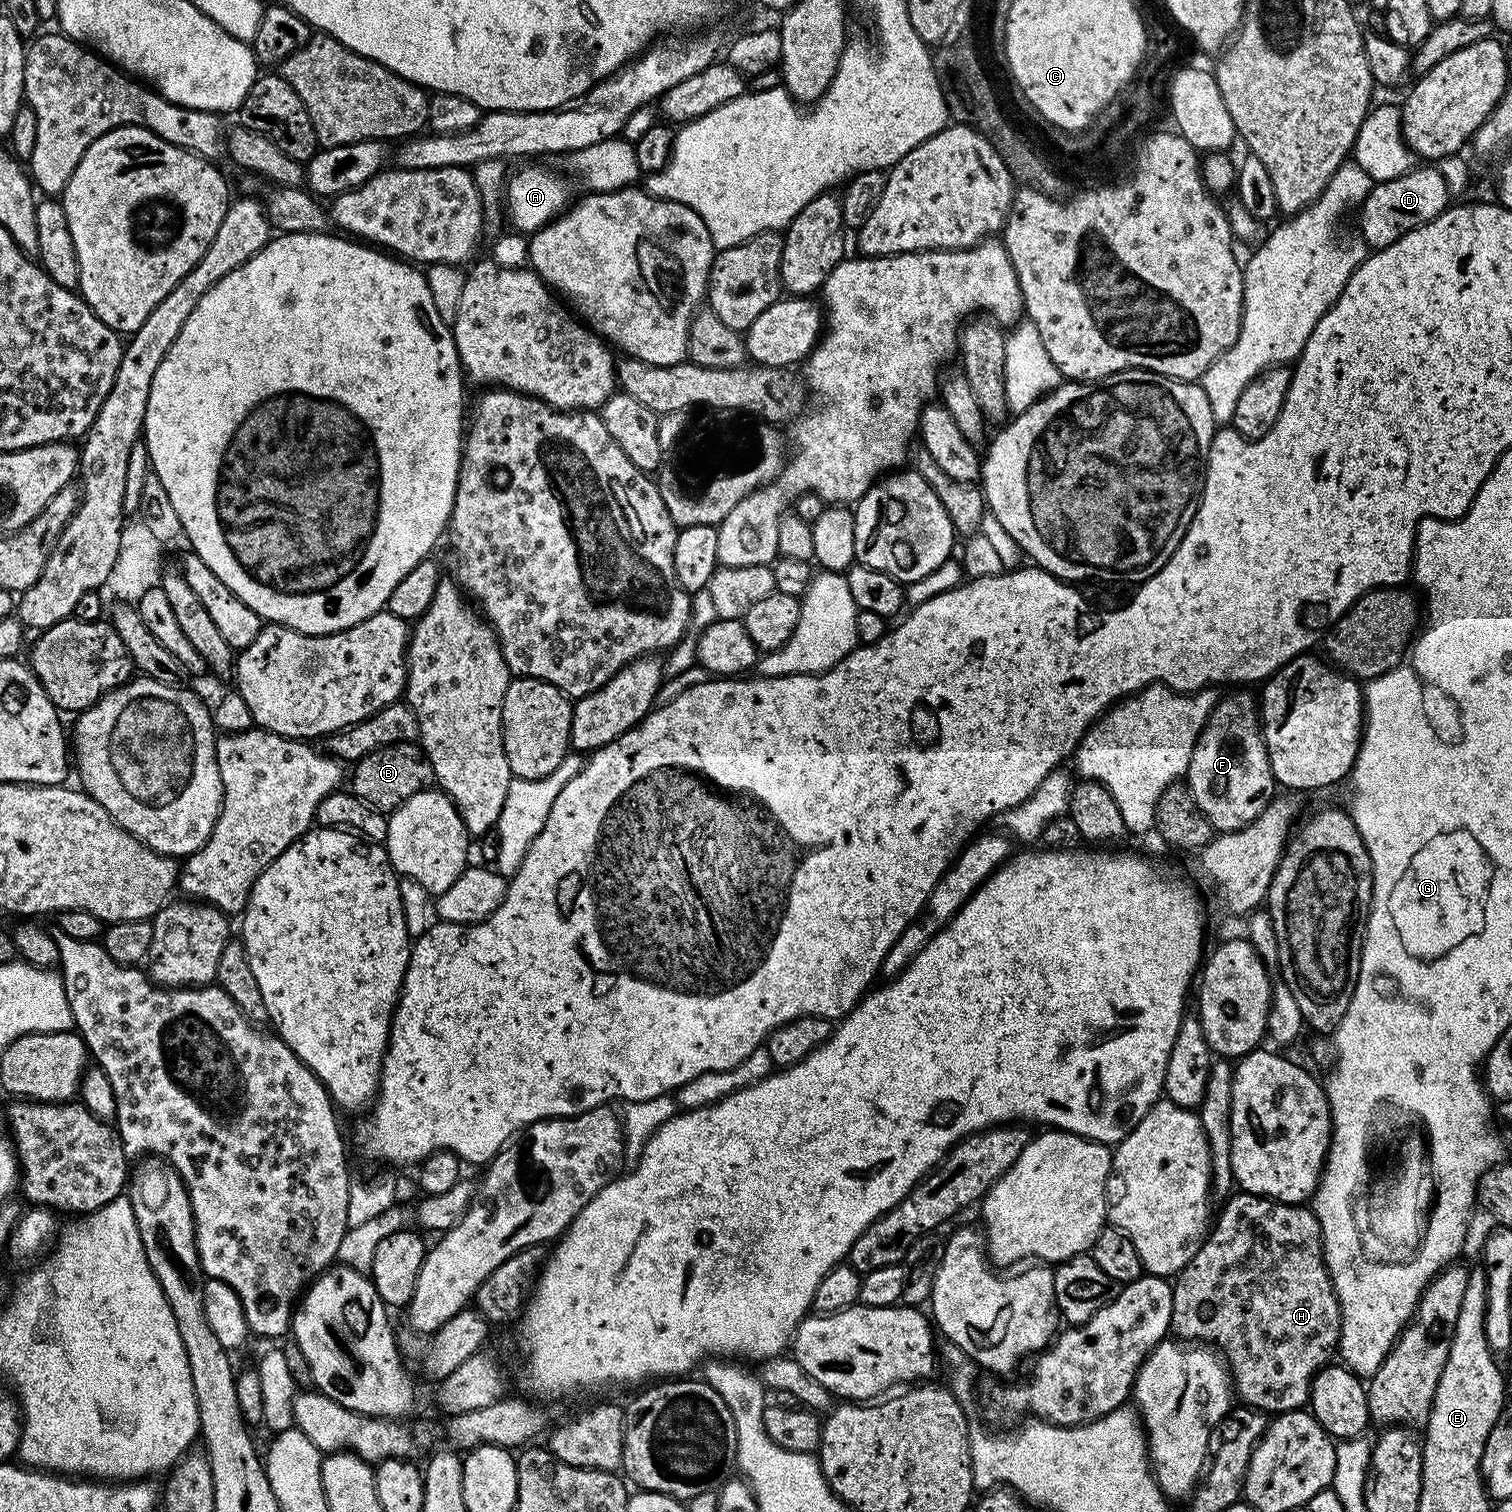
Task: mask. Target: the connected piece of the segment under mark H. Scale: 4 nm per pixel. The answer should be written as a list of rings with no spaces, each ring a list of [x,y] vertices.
[[[1237,1191],[1223,1201],[1224,1209],[1220,1217],[1215,1217],[1204,1245],[1190,1258],[1190,1262],[1180,1272],[1177,1272],[1172,1284],[1172,1326],[1171,1331],[1177,1332],[1184,1342],[1199,1342],[1218,1350],[1226,1361],[1230,1379],[1234,1385],[1237,1397],[1245,1400],[1249,1409],[1261,1414],[1279,1414],[1303,1409],[1309,1403],[1312,1391],[1312,1380],[1333,1359],[1340,1343],[1340,1303],[1336,1292],[1332,1289],[1332,1280],[1328,1276],[1328,1267],[1324,1265],[1324,1247],[1320,1237],[1318,1218],[1311,1207],[1304,1204],[1283,1204],[1277,1200],[1268,1200],[1265,1196],[1255,1196],[1249,1192]]]

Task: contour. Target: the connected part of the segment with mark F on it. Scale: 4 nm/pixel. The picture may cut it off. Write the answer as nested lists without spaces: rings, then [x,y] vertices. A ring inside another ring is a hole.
[[[1236,690],[1233,692],[1236,693],[1226,697],[1225,700],[1224,697],[1217,699],[1215,710],[1208,715],[1208,721],[1196,740],[1194,754],[1190,758],[1190,766],[1186,773],[1188,792],[1194,798],[1197,813],[1209,820],[1217,833],[1237,832],[1250,822],[1254,822],[1254,818],[1262,814],[1262,810],[1278,792],[1278,785],[1266,750],[1264,733],[1260,727],[1257,701],[1248,693],[1251,691]]]

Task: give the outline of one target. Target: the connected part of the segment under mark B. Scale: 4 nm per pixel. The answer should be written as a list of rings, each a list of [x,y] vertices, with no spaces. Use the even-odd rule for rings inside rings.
[[[398,742],[394,746],[382,746],[378,750],[366,754],[360,760],[355,761],[351,768],[352,785],[350,785],[350,791],[352,795],[358,797],[364,804],[369,804],[376,811],[385,814],[395,812],[410,798],[414,798],[414,794],[429,791],[436,779],[434,766],[430,766],[430,758],[424,753],[424,749],[420,747],[419,743],[407,744],[406,742]]]

